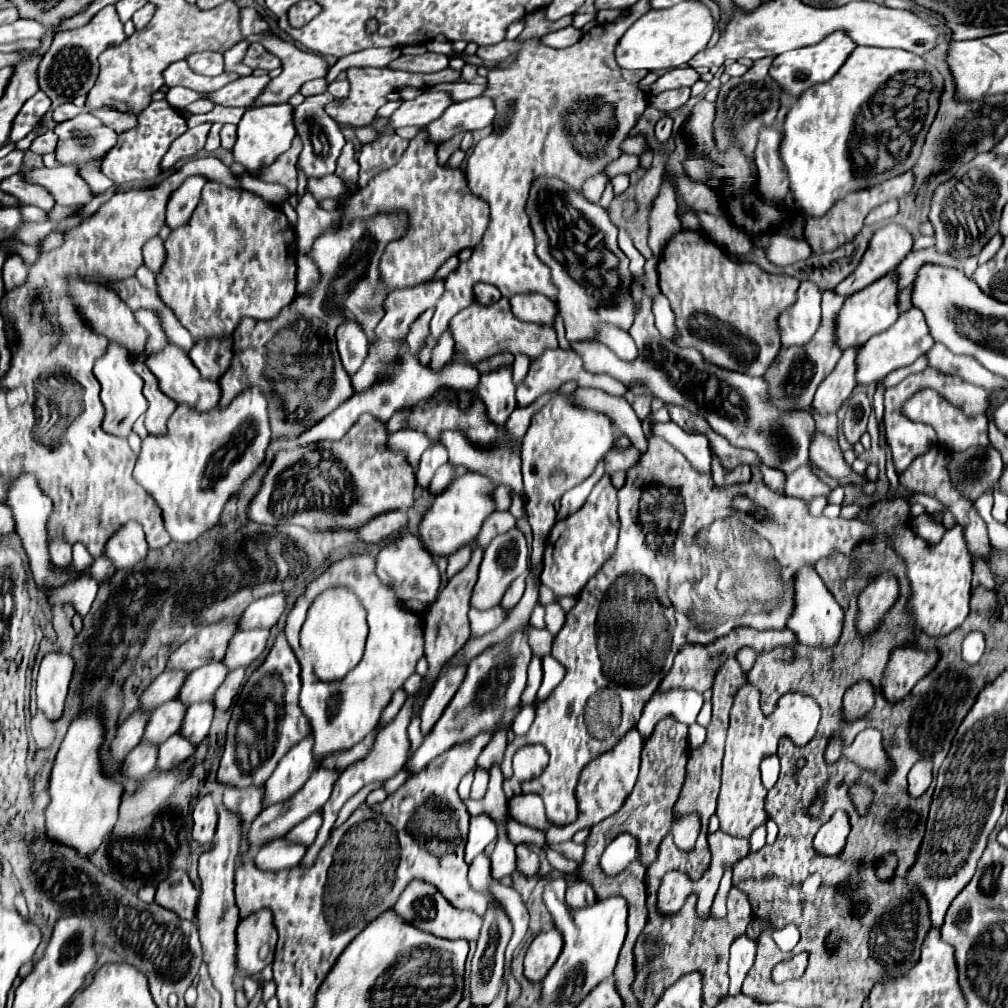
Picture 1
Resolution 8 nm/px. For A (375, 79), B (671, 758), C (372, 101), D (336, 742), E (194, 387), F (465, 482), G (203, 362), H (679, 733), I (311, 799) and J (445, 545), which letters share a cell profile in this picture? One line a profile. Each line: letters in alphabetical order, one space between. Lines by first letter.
A C
B H
D
E
F J
G
I

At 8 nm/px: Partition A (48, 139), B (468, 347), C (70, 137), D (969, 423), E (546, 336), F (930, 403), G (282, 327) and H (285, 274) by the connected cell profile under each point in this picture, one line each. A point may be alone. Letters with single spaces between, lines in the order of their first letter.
A
B E
C
D F
G
H

